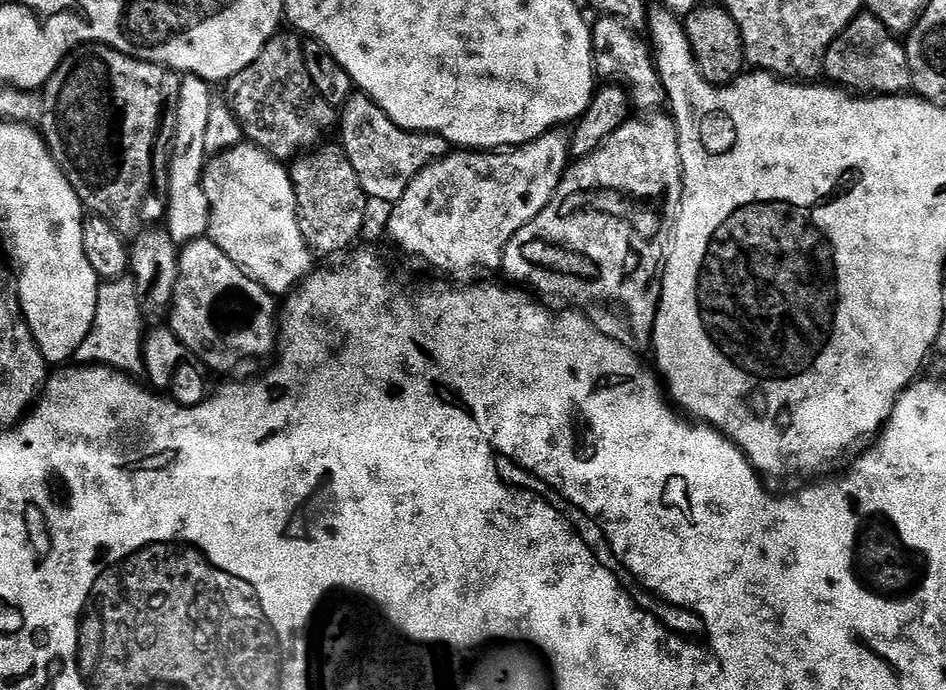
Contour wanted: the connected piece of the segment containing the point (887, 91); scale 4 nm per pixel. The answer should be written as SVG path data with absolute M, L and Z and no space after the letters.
M867 10L861 11L852 19L850 26L838 34L826 56L823 75L833 85L866 96L902 96L912 88L907 47L897 33L891 32Z

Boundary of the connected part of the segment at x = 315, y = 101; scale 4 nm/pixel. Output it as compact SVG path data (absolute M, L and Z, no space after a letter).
M281 30L274 38L270 38L270 42L266 42L262 54L258 54L258 58L254 58L254 62L250 62L246 70L239 72L226 84L226 103L236 115L236 121L242 126L245 137L281 162L291 162L313 151L325 139L324 132L330 131L331 128L333 131L338 124L337 109L330 107L326 98L322 98L322 94L314 90L314 82L310 82L310 73L306 70L304 45L305 41L295 31Z

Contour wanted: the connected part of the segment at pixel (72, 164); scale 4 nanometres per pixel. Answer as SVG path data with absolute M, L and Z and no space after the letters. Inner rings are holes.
M90 44L78 48L68 55L42 89L44 113L38 121L38 128L45 142L48 143L48 149L54 158L54 162L58 162L62 174L66 176L70 186L76 191L85 209L91 215L100 216L106 222L113 224L120 235L125 238L135 237L143 232L145 228L159 225L165 219L168 211L168 163L170 162L174 132L178 122L180 81L181 77L168 68L151 64L145 60L136 60L134 57L122 54L118 50L107 48L105 44Z

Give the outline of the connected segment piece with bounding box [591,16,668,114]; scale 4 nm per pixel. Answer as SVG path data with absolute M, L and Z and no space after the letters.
M600 16L592 30L592 62L601 81L615 82L628 89L633 109L647 114L665 107L668 95L662 86L662 78L656 73L654 53L647 43L639 40L633 29L627 28L618 18Z

